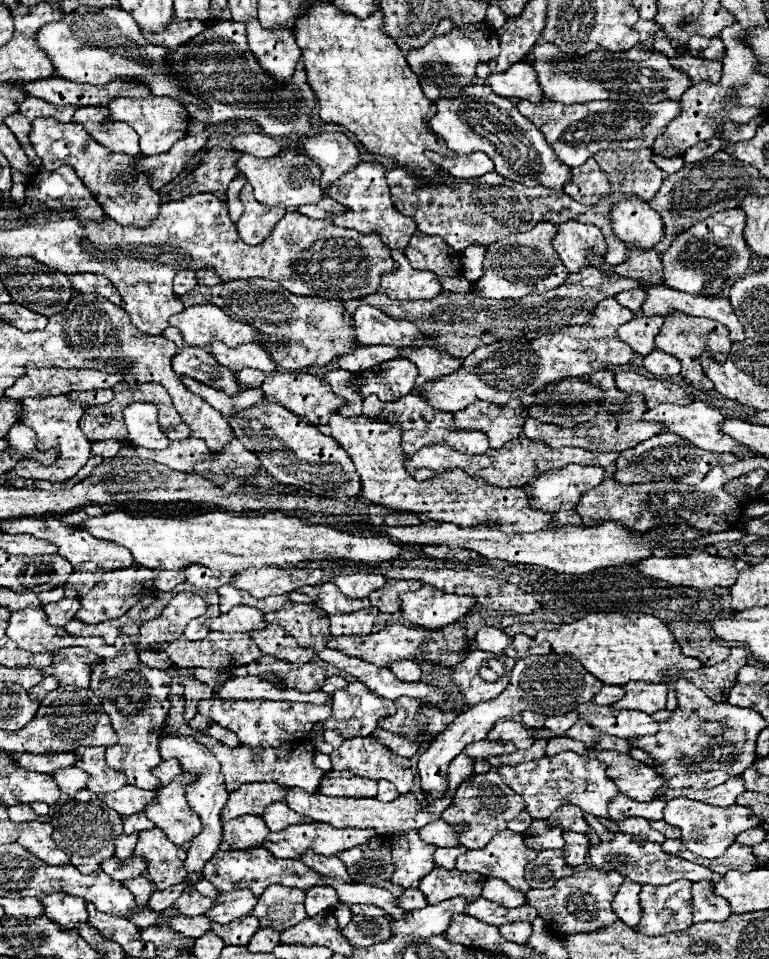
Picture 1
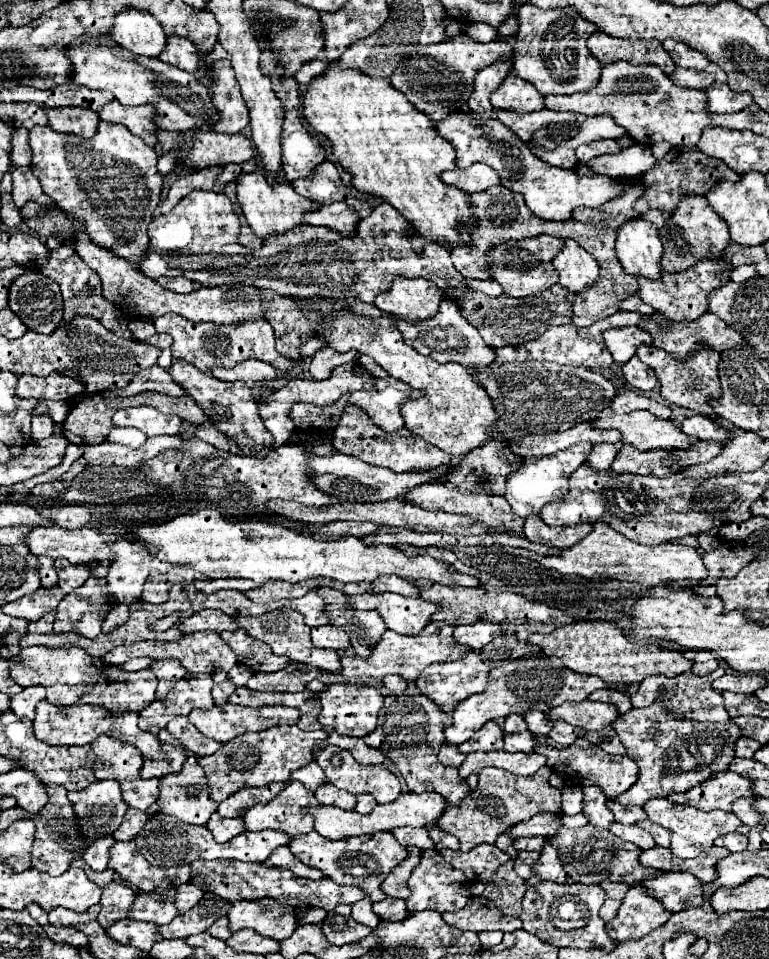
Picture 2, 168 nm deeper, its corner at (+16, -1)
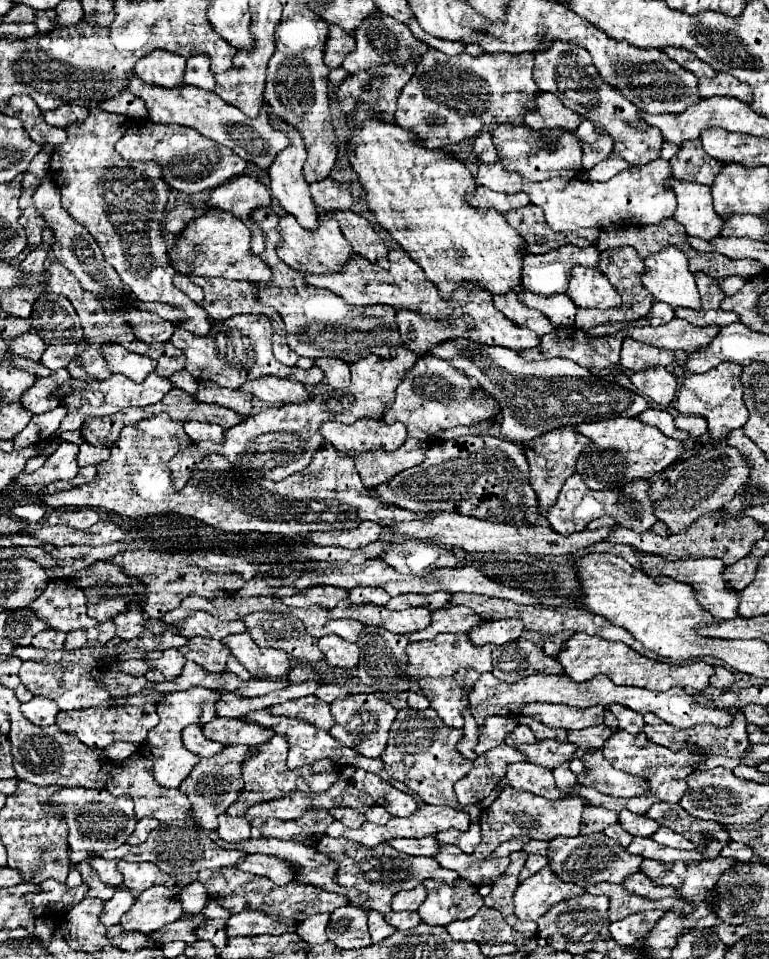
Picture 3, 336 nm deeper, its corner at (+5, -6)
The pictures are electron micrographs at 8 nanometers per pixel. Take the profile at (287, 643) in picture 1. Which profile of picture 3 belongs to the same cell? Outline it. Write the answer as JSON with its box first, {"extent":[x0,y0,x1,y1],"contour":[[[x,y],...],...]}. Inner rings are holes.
{"extent":[223,633,289,679],"contour":[[[239,633],[223,639],[223,645],[239,659],[239,663],[251,673],[251,677],[261,679],[261,677],[271,677],[271,679],[281,679],[289,673],[289,657],[285,651],[279,649],[259,649],[251,635]]]}

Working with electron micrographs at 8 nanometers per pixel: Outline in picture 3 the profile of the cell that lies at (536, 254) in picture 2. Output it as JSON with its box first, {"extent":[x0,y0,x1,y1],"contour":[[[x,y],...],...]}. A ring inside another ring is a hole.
{"extent":[523,245,601,295],"contour":[[[565,245],[545,255],[527,255],[523,261],[523,287],[537,295],[555,295],[567,291],[569,273],[575,265],[599,267],[601,257],[593,245]]]}

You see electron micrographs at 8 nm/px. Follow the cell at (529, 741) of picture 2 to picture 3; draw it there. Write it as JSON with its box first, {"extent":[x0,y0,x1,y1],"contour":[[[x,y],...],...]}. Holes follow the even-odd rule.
{"extent":[517,739,577,769],"contour":[[[545,739],[545,741],[535,741],[531,745],[523,745],[517,747],[529,763],[533,765],[541,765],[541,767],[549,767],[555,769],[565,761],[571,761],[577,747],[573,743],[559,743],[553,739]]]}

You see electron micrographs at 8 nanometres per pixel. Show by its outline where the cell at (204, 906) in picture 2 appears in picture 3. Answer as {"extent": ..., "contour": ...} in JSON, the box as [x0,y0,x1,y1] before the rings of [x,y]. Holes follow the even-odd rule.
{"extent":[165,917,203,943],"contour":[[[191,917],[191,919],[179,919],[171,925],[165,927],[165,935],[169,935],[171,941],[183,941],[183,943],[193,943],[197,941],[195,937],[195,929],[199,923],[203,923],[203,917]]]}

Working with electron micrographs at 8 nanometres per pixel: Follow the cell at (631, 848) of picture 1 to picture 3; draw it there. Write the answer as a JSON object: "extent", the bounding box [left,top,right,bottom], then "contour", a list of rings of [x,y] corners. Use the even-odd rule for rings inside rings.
{"extent":[549,833,639,887],"contour":[[[593,833],[593,835],[577,835],[577,837],[559,837],[549,841],[549,867],[551,871],[565,883],[577,883],[587,887],[587,883],[621,883],[627,875],[639,871],[639,855],[627,853],[627,849],[619,847],[619,843],[611,843],[607,835]]]}

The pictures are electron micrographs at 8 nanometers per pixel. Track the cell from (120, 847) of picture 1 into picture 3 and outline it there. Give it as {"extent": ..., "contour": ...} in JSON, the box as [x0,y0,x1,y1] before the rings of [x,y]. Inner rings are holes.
{"extent":[89,859,121,887],"contour":[[[91,859],[89,861],[89,865],[97,871],[97,875],[99,875],[99,879],[103,881],[103,883],[107,883],[107,885],[111,885],[111,887],[119,887],[121,885],[121,875],[119,875],[119,871],[117,871],[117,861],[107,861],[107,859]]]}

